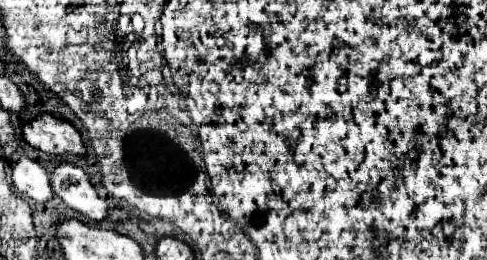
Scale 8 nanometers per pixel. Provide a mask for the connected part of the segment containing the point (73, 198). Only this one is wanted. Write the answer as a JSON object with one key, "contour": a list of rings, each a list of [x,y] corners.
{"contour":[[[72,162],[56,164],[50,182],[54,194],[82,216],[90,220],[104,220],[108,216],[108,202],[96,194],[88,174]]]}

